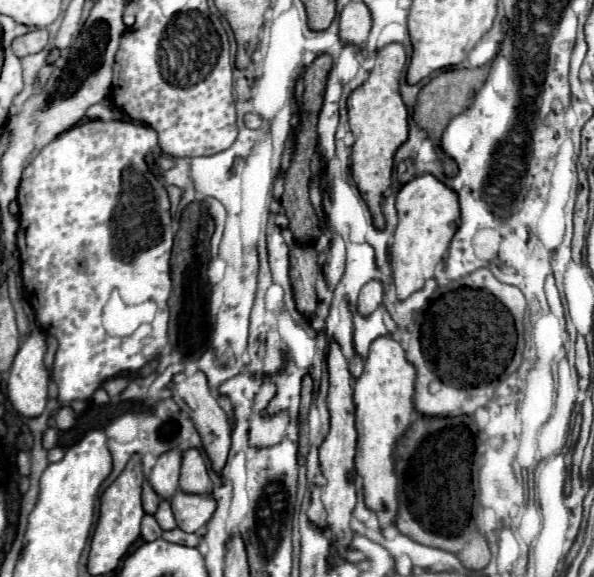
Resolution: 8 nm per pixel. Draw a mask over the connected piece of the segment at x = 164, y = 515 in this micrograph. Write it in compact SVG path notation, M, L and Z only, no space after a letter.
M167 500L159 502L159 510L155 512L155 520L159 520L159 526L163 530L175 528L175 518L173 518L173 512L171 512L171 506L169 506Z

